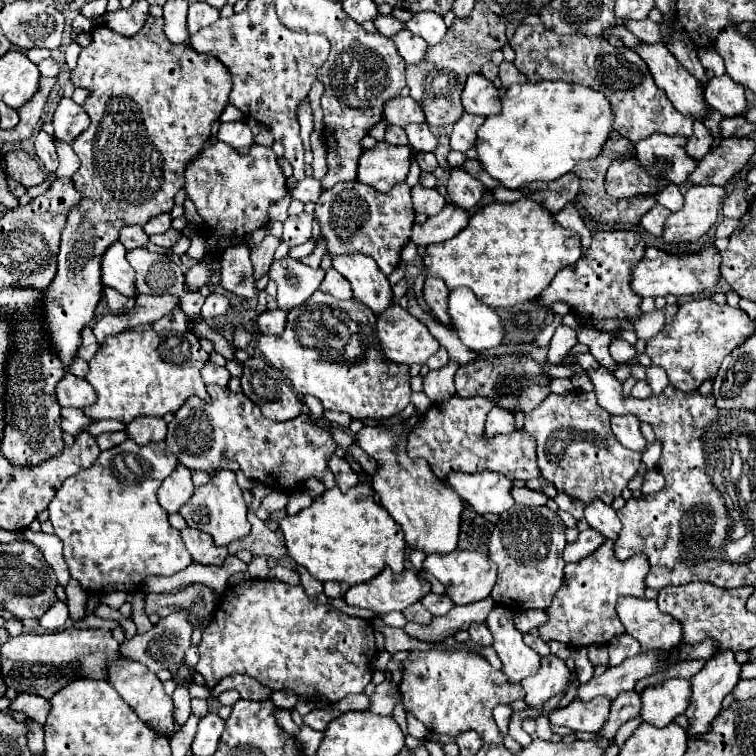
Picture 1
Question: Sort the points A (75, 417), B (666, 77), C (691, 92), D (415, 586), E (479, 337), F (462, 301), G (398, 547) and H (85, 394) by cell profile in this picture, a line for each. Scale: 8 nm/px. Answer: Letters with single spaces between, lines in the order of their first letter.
A
B C
D
E F
G
H

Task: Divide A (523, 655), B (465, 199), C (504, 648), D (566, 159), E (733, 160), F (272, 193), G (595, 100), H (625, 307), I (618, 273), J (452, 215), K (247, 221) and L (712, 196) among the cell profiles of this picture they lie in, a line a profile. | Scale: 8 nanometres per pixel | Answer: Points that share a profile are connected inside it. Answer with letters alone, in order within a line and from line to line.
A C
B
D G
E
F K
H I
J
L

